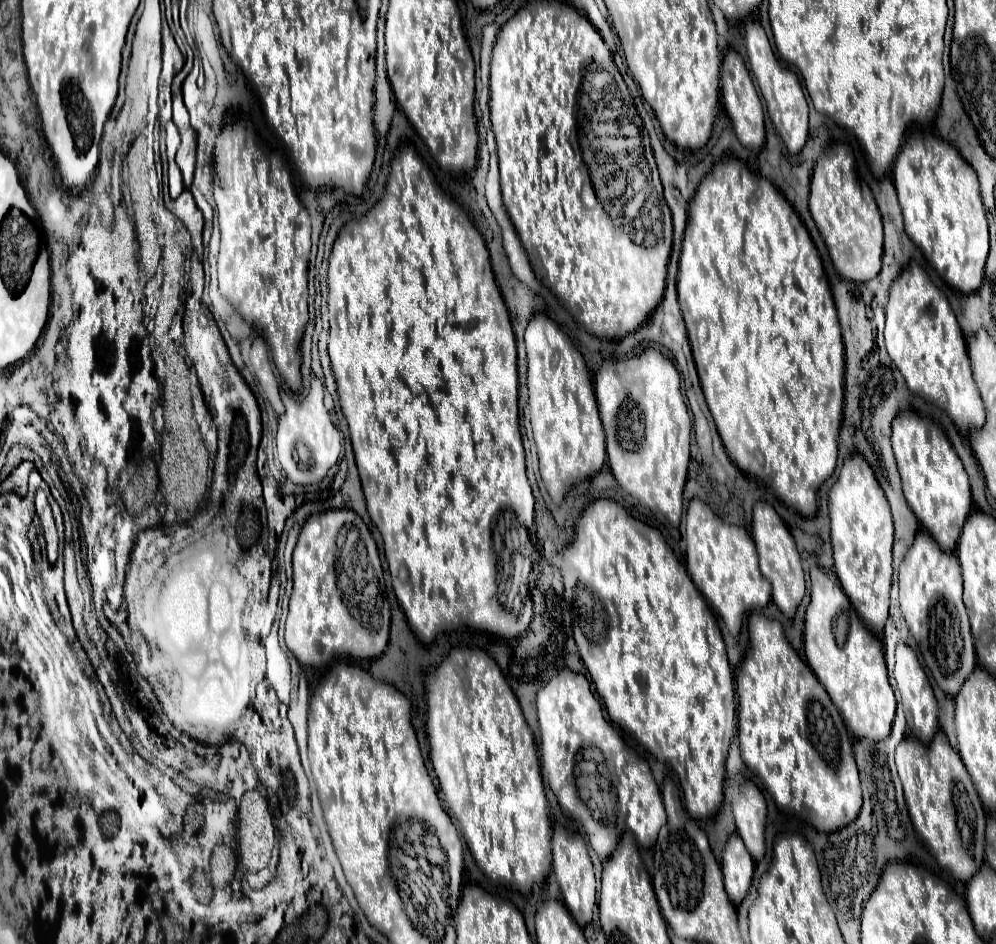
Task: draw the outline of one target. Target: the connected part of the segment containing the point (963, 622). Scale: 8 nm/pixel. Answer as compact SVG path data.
M920 531L900 565L900 607L928 669L948 695L956 695L976 667L976 651L966 605L962 601L962 587L962 569L956 555L942 551L926 531Z

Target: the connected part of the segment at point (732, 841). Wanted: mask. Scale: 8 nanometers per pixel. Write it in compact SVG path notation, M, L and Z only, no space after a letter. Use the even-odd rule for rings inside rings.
M732 833L726 841L722 853L722 873L730 901L734 905L740 905L752 883L754 859L748 849L744 849L744 841L740 841L738 833Z

